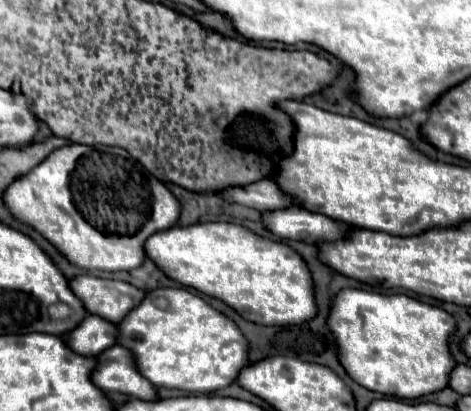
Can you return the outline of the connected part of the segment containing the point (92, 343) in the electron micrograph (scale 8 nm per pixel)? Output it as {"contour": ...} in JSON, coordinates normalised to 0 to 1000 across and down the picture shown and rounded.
{"contour":[[[185,766],[138,830],[146,830],[146,849],[159,859],[172,859],[180,869],[197,869],[231,844],[244,839],[244,815],[248,796],[206,766]]]}

